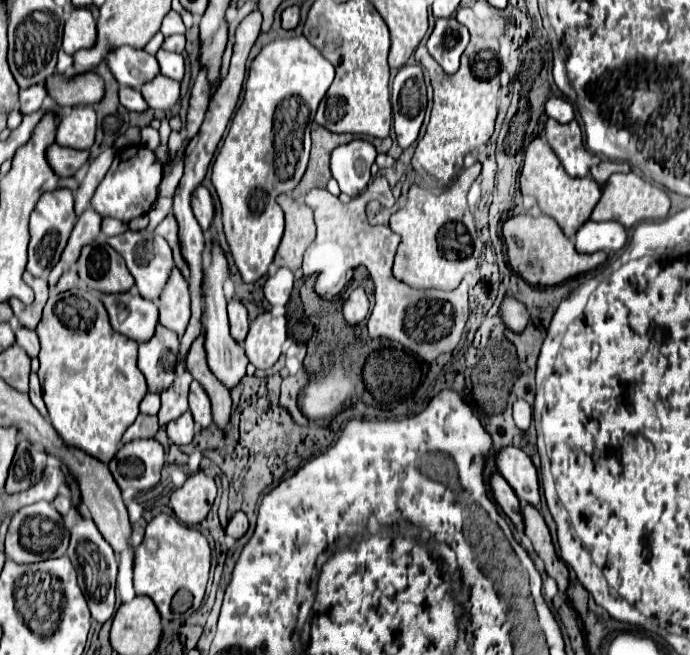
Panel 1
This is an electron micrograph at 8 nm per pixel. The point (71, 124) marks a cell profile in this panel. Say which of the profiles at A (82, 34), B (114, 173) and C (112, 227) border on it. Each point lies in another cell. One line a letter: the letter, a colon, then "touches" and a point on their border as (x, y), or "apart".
A: apart
B: apart
C: apart

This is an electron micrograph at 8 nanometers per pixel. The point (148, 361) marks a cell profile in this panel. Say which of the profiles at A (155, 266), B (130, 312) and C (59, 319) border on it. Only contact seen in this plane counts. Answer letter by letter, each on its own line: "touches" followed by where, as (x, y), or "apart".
A: apart
B: touches (151, 335)
C: touches (141, 370)

